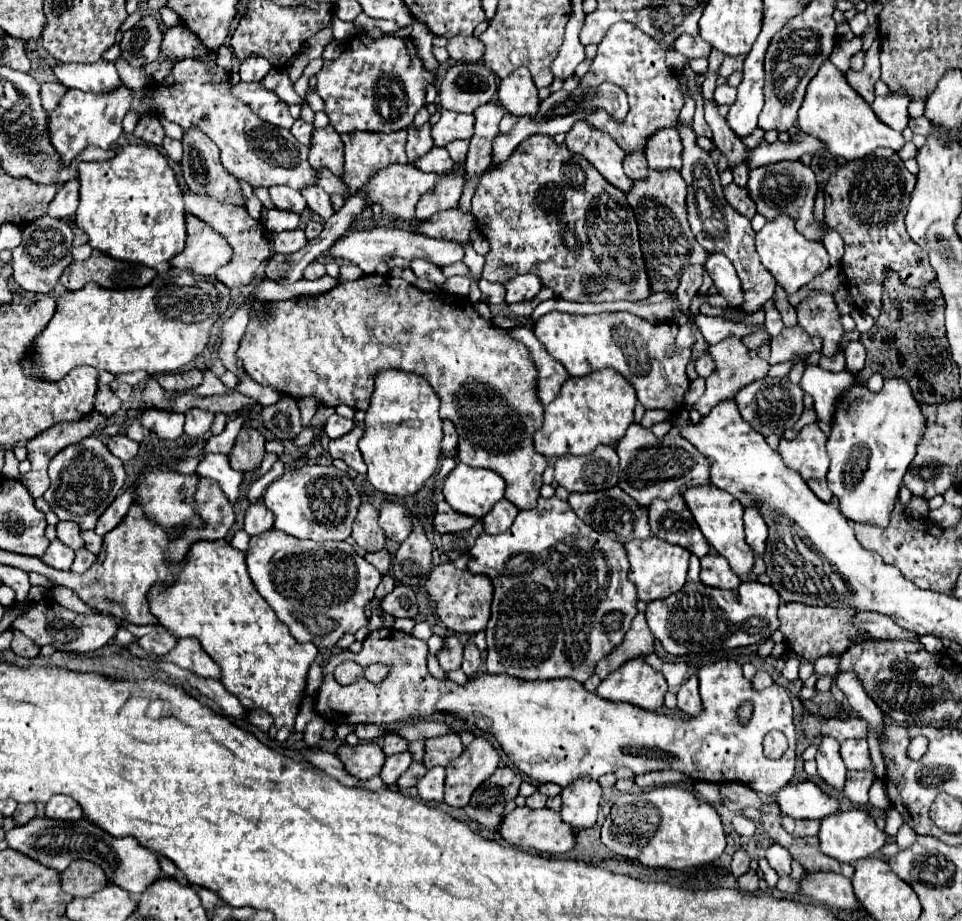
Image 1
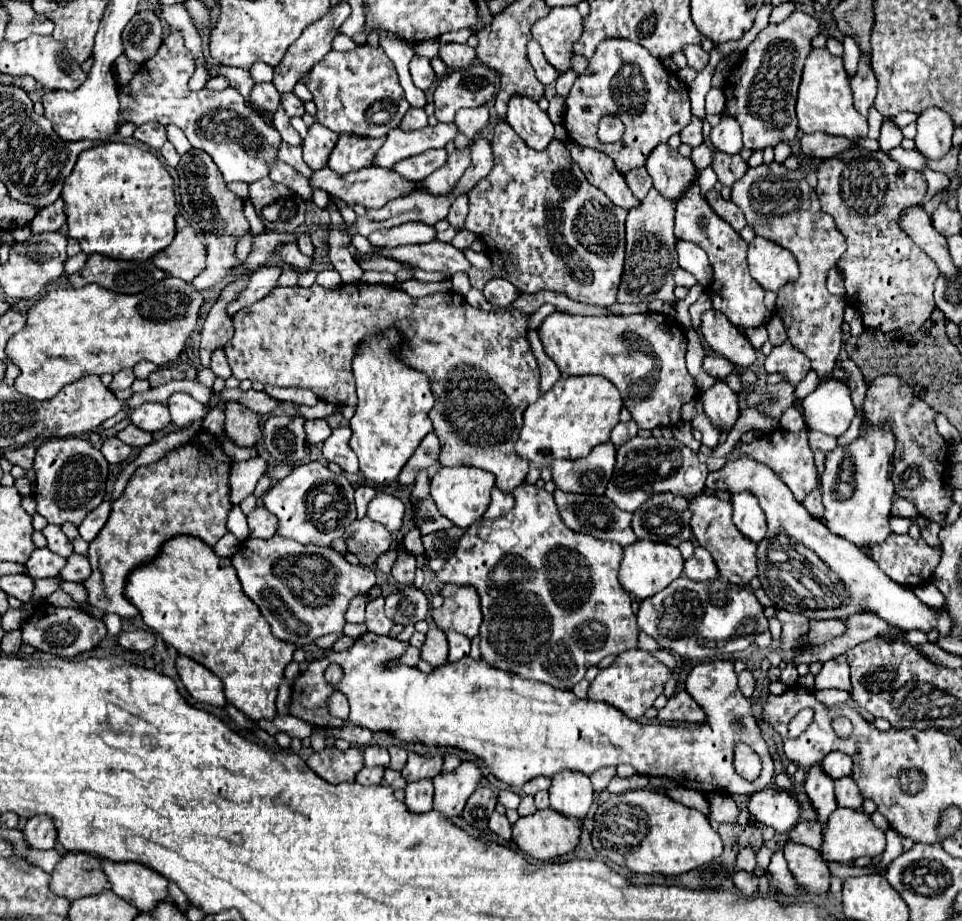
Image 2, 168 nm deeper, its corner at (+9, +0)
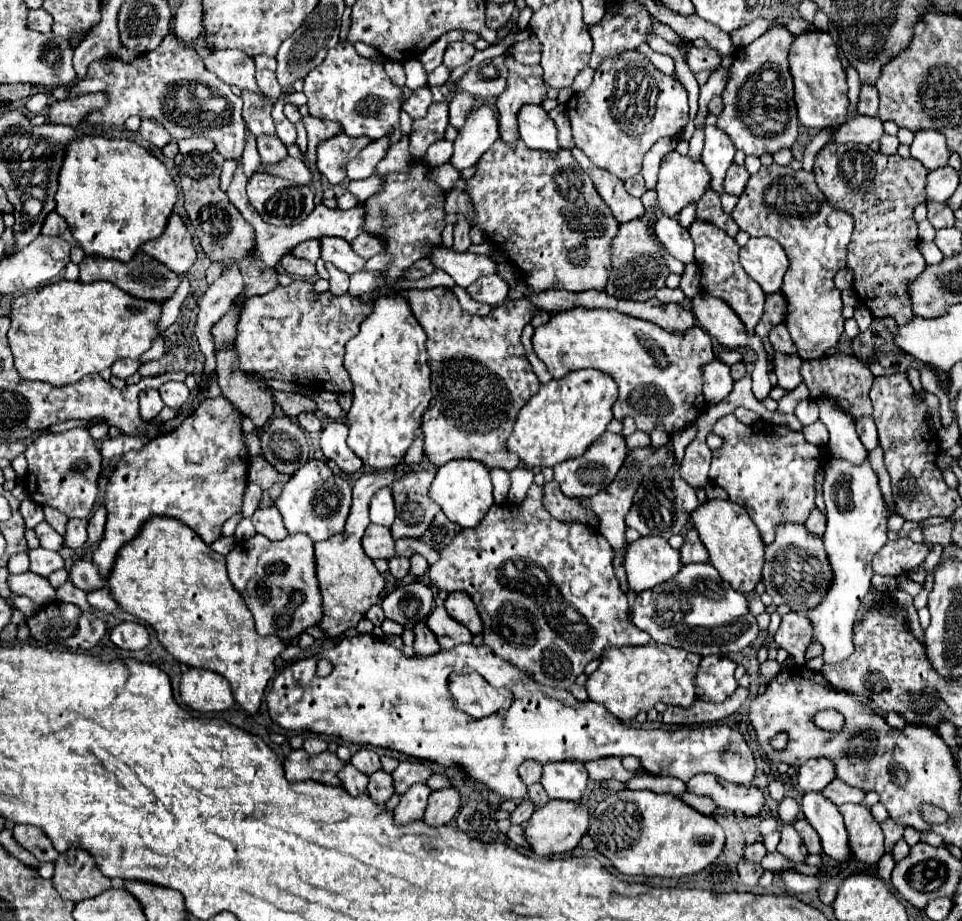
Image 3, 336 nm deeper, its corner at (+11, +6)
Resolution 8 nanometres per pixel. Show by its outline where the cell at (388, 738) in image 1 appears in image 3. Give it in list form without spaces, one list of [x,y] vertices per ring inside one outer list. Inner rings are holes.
[[[363,747],[359,749],[353,757],[351,757],[351,765],[357,767],[361,773],[365,775],[371,775],[375,771],[381,769],[381,763],[379,763],[379,757],[377,753],[371,749],[371,747]]]

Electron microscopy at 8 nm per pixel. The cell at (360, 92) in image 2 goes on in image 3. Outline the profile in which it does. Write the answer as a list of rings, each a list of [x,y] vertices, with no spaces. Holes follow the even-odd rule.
[[[339,41],[327,51],[327,57],[311,73],[305,75],[305,89],[309,113],[319,119],[339,121],[349,137],[385,137],[399,121],[403,91],[391,83],[383,65],[359,57],[355,47]]]

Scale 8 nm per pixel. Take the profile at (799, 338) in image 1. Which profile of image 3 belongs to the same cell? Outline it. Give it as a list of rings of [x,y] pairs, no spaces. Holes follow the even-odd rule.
[[[775,353],[775,375],[779,379],[779,387],[785,391],[793,391],[799,383],[799,365],[803,361],[797,355],[783,355],[783,353]]]

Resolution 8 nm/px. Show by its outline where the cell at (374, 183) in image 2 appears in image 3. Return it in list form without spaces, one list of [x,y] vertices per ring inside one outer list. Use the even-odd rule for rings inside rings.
[[[285,157],[283,161],[279,161],[275,165],[259,163],[255,173],[267,173],[273,177],[283,177],[283,179],[289,179],[289,181],[295,181],[301,185],[309,183],[313,179],[311,169],[307,169],[307,165],[301,159],[293,159],[293,157]]]

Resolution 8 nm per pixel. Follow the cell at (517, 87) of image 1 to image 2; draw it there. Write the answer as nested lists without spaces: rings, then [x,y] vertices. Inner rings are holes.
[[[511,95],[505,121],[533,149],[545,149],[553,139],[553,123],[537,103],[525,95]]]

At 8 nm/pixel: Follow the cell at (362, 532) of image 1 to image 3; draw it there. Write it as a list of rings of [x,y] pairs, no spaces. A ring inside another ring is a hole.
[[[371,523],[363,537],[363,549],[371,559],[391,559],[395,557],[395,539],[387,527]]]

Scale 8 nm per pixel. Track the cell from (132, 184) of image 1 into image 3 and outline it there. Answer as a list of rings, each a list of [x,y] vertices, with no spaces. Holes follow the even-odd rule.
[[[85,135],[65,149],[55,211],[69,223],[73,239],[87,255],[131,261],[145,241],[163,233],[177,201],[173,177],[157,157],[133,141]]]

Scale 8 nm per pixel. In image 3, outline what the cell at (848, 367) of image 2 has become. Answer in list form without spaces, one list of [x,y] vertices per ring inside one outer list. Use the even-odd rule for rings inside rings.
[[[863,417],[857,421],[857,435],[859,435],[861,443],[865,445],[865,449],[875,449],[879,445],[877,427],[875,427],[871,417]]]

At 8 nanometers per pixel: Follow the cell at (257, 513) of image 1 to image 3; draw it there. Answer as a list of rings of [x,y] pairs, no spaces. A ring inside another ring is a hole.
[[[275,505],[259,507],[253,513],[253,525],[255,525],[257,533],[267,535],[271,541],[279,541],[279,539],[285,539],[289,535],[285,525],[283,525],[283,519],[279,515],[279,509]]]

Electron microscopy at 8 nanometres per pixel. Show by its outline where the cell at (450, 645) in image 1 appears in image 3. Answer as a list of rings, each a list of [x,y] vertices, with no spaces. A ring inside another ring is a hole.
[[[417,623],[413,627],[413,633],[415,633],[415,643],[413,643],[413,649],[417,655],[433,655],[437,651],[441,651],[439,643],[435,641],[435,635],[427,629],[425,623]]]

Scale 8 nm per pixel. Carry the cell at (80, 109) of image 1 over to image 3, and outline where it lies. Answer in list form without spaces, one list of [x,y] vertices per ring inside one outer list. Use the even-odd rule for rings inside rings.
[[[93,93],[89,97],[77,97],[77,99],[63,99],[63,101],[57,101],[51,105],[49,121],[77,127],[79,123],[83,123],[83,117],[89,111],[99,109],[103,105],[105,105],[103,93]]]

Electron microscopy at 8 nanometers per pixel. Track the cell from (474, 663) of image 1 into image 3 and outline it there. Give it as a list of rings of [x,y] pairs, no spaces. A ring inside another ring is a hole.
[[[435,607],[427,617],[427,627],[435,633],[441,649],[453,649],[459,643],[471,643],[473,635],[459,621],[449,617],[445,607]]]

